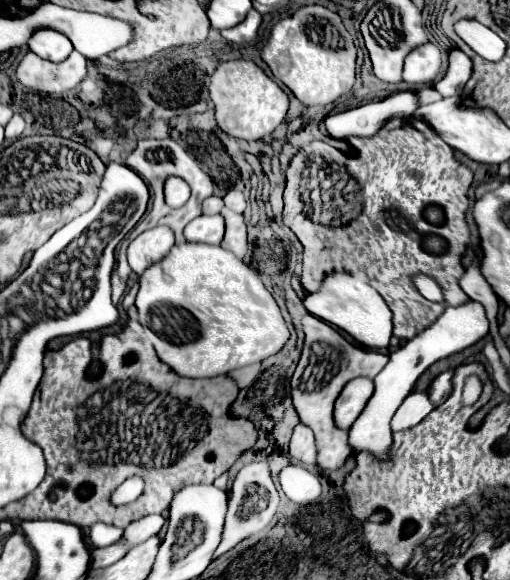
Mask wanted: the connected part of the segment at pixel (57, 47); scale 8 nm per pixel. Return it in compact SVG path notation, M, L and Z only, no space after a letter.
M48 28L36 30L36 34L32 34L32 38L28 40L28 48L40 58L46 58L52 62L62 62L74 50L72 42L64 34Z

